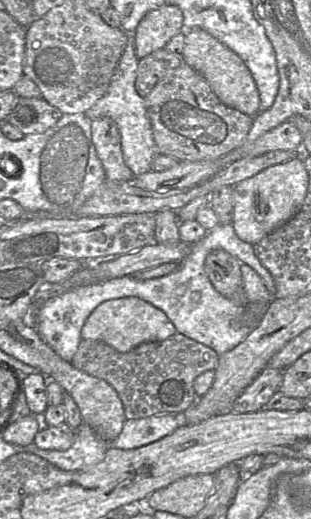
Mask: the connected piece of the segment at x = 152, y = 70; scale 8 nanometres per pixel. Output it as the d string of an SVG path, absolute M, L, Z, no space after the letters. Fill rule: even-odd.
M166 48L156 50L138 61L135 88L143 99L169 71L185 63L182 55L169 52Z

